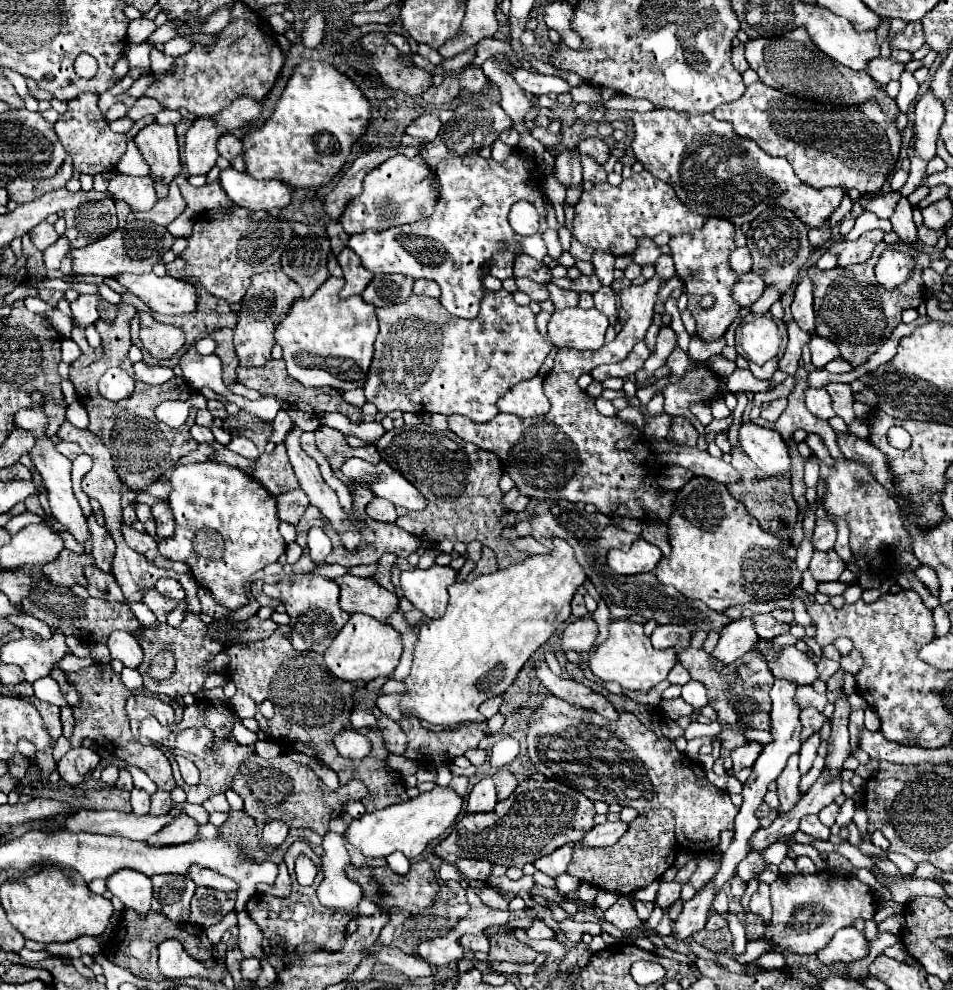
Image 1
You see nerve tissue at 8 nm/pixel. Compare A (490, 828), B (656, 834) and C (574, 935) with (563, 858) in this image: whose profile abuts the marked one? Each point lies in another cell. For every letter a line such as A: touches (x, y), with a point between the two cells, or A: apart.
A: touches (551, 852)
B: touches (571, 858)
C: apart

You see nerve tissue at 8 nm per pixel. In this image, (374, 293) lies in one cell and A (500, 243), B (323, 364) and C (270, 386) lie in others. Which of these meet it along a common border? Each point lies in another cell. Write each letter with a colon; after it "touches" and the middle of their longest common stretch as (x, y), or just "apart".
A: touches (409, 276)
B: touches (368, 302)
C: apart

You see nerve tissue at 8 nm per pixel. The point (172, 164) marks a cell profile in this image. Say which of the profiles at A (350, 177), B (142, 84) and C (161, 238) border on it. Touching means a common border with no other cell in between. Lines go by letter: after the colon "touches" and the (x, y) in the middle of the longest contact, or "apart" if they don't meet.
A: apart
B: apart
C: apart

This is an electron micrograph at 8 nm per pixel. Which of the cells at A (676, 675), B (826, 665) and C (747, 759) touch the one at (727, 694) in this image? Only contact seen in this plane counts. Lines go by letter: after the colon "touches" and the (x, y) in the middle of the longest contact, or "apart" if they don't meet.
A: touches (685, 668)
B: apart
C: touches (739, 746)

